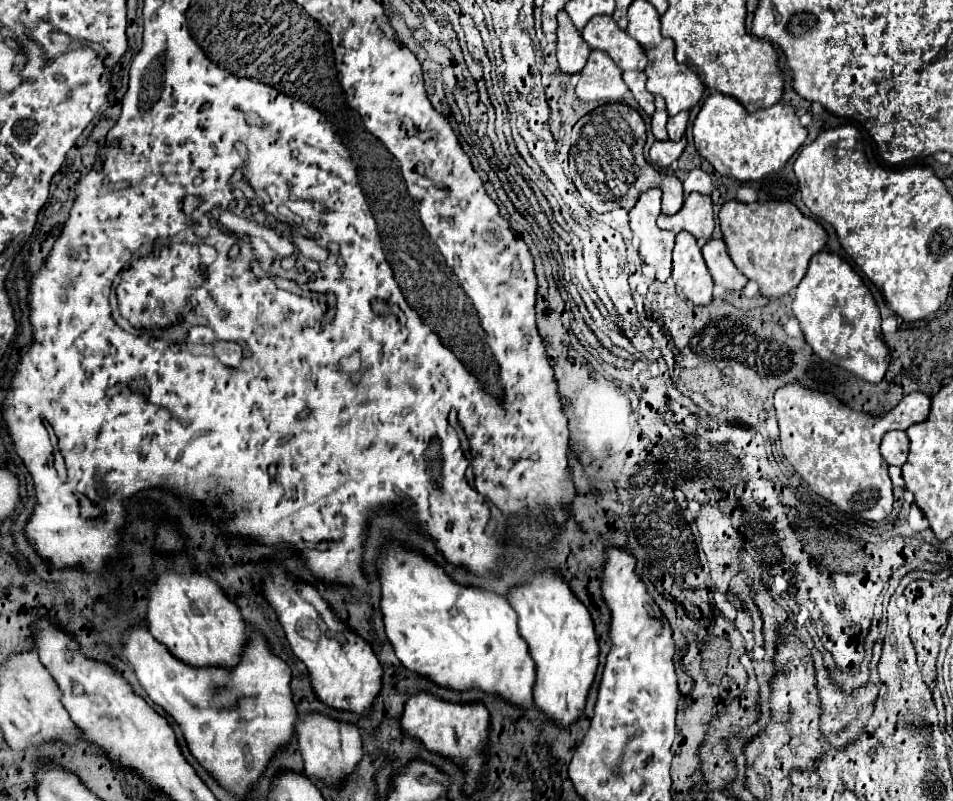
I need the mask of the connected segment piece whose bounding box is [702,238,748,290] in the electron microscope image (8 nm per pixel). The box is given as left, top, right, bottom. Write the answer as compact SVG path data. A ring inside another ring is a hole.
M722 238L708 240L702 246L702 256L712 274L714 284L724 286L726 290L742 290L746 286L748 278L744 278L744 274L740 274L738 268L734 266L734 262L730 260L730 254L728 254Z

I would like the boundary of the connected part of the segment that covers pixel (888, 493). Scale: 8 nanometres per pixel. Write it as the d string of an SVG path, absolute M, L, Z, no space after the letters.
M786 384L774 396L782 454L818 496L830 500L840 510L852 510L866 520L880 522L892 512L894 502L888 464L878 452L880 440L884 432L906 430L912 424L924 422L930 414L930 404L930 396L912 392L886 416L874 418L864 412L854 412L830 394L814 392L800 384Z

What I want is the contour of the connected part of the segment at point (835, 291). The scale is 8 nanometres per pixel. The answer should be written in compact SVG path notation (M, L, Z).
M818 252L812 256L810 266L806 270L806 276L796 288L796 296L792 302L794 316L800 320L802 332L806 342L812 346L812 350L822 358L828 360L856 376L860 376L866 382L880 382L888 370L888 348L882 340L882 318L878 312L878 306L870 294L870 290L862 284L862 278L858 272L852 270L848 262L844 262L840 256L832 252Z

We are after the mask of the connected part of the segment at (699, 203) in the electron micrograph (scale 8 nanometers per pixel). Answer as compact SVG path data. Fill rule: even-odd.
M688 194L684 200L684 206L674 216L660 216L658 226L672 230L672 232L690 232L696 238L710 238L714 230L714 212L712 212L712 200L710 196L702 194Z

